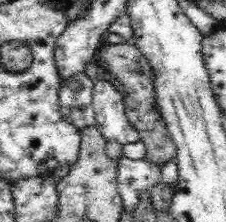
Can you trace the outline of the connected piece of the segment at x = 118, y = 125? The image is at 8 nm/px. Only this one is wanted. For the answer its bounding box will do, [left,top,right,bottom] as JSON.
[93,77,140,145]

